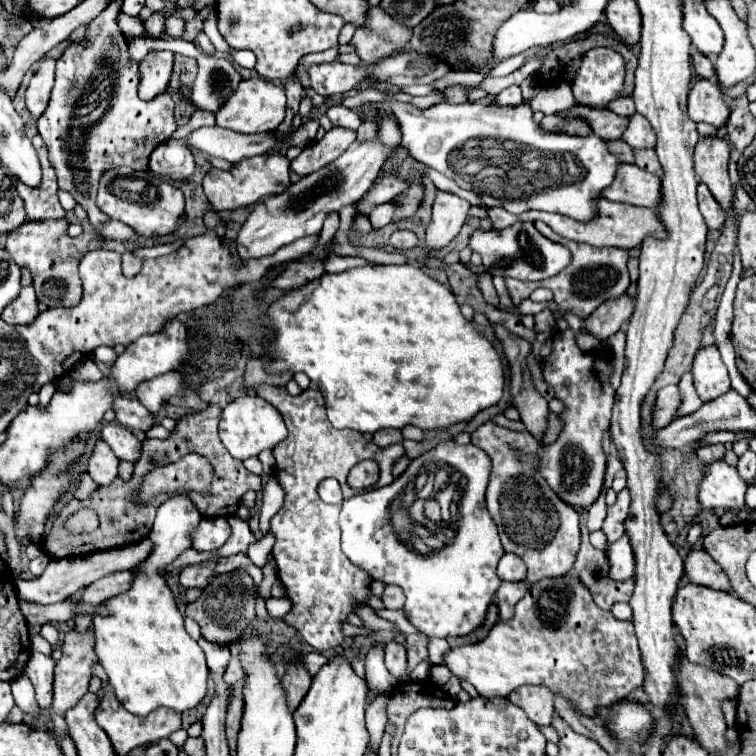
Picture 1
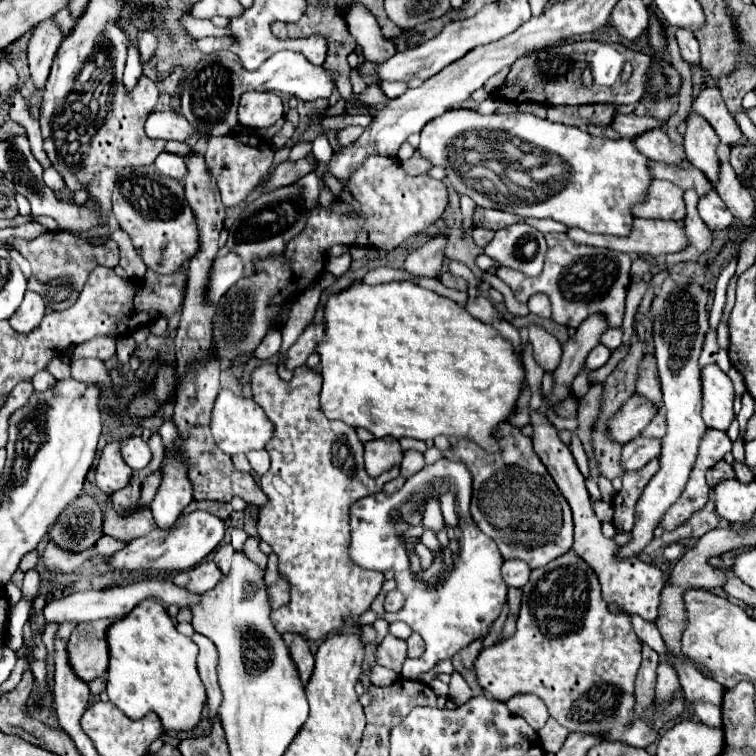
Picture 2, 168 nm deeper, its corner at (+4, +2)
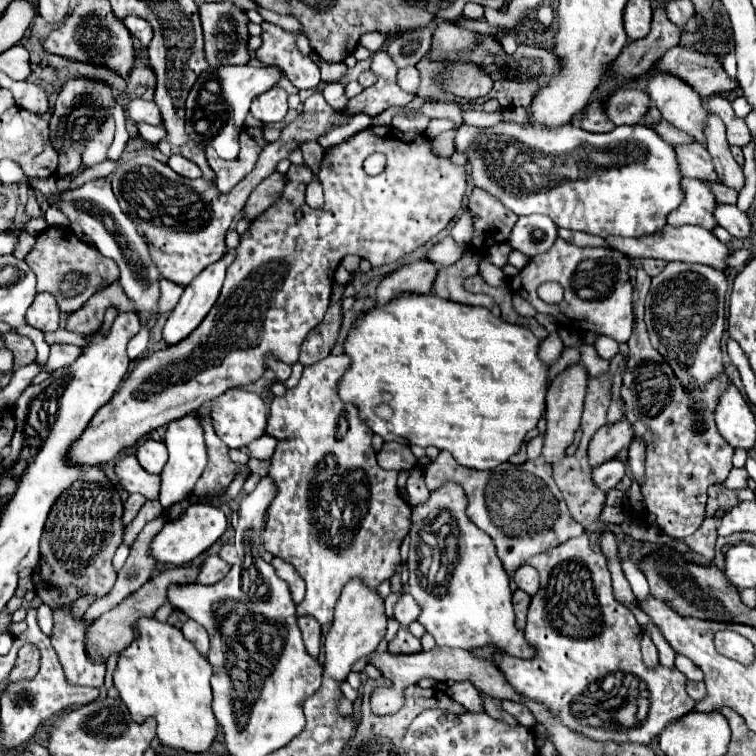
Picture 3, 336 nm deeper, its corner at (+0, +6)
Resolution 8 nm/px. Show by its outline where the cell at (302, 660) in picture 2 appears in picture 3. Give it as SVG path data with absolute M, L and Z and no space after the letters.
M303 616L303 618L297 620L297 624L301 628L307 652L313 658L317 658L319 650L321 650L321 626L319 626L319 622L315 618L311 618L311 616Z

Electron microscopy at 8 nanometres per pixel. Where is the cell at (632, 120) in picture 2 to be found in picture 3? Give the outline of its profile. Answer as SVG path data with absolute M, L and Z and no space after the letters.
M665 118L661 122L645 122L649 128L653 128L665 142L669 142L671 146L679 146L679 144L687 144L693 142L693 138L689 134L685 134L683 130L675 128L673 124L669 124Z

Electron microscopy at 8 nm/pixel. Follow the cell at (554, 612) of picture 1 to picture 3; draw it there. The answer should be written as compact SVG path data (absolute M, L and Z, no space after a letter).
M587 534L567 540L547 554L533 556L529 564L537 568L543 580L541 604L529 606L525 626L525 638L535 648L535 656L529 660L505 652L493 656L493 662L501 668L505 680L509 680L515 692L543 704L567 728L573 728L595 742L629 742L647 746L669 722L693 710L693 700L685 692L687 680L677 668L657 666L657 670L651 670L643 664L639 648L643 630L637 624L635 614L615 600L605 556L591 548Z

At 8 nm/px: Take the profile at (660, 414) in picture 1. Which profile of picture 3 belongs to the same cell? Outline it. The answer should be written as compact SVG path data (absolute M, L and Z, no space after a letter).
M625 416L615 424L601 426L593 440L589 442L589 462L591 466L599 466L605 460L611 460L617 456L619 450L627 448L633 440L633 426Z

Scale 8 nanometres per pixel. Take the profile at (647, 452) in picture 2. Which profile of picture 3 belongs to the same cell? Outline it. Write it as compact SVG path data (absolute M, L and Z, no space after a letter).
M613 458L607 460L605 464L597 466L593 470L593 480L603 488L603 490L611 490L615 488L615 484L627 474L627 462L623 462L621 458Z

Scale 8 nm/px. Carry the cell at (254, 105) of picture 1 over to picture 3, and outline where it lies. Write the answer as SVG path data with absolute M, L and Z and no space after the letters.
M271 88L257 96L251 104L251 114L263 124L277 124L287 114L287 92L283 88Z

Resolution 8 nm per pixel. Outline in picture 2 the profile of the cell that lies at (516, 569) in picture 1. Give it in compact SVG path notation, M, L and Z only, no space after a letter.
M507 560L501 570L503 570L505 584L513 586L513 588L523 588L531 574L531 568L521 560Z

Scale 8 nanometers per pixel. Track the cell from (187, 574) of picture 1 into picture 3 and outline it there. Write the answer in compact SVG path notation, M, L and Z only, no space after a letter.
M207 556L207 560L199 568L197 582L201 582L201 584L217 584L229 572L229 568L231 566L227 562L223 562L219 556Z

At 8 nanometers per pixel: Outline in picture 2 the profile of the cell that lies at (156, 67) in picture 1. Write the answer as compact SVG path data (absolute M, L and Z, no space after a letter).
M139 30L139 34L137 34L137 44L139 44L141 60L147 62L147 60L151 60L151 56L155 54L157 36L155 36L151 30Z

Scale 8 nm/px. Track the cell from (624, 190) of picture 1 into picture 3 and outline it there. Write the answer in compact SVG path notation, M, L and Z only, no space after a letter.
M681 180L681 190L685 192L685 200L681 200L681 208L677 212L669 212L667 224L683 226L695 224L711 230L717 222L713 218L713 210L717 206L711 190L701 180Z

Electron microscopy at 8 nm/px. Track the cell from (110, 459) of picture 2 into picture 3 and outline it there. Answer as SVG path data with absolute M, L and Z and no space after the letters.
M125 454L115 464L115 474L119 478L121 488L127 494L143 494L145 498L157 498L159 496L159 476L153 476L141 468L137 458L133 454Z

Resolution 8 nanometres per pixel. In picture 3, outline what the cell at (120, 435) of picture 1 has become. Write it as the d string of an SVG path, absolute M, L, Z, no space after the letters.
M147 438L137 446L137 460L147 472L159 474L167 462L167 448L163 442Z

